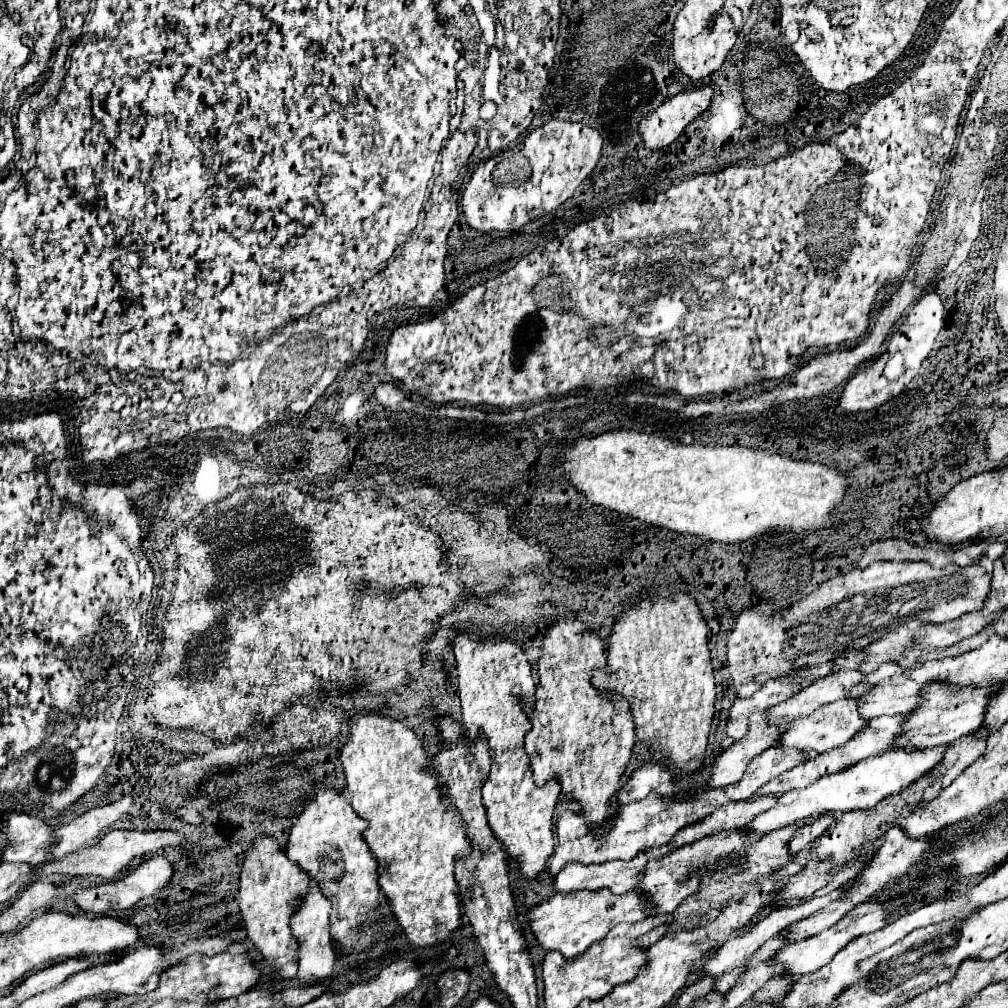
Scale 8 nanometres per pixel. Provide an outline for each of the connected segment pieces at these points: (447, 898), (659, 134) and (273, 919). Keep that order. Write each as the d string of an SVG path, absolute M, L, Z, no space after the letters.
M361 711L349 719L347 737L349 739L341 751L347 793L351 797L353 811L369 823L363 839L379 863L379 883L389 899L391 911L411 945L433 947L447 943L461 927L461 891L455 881L455 857L465 857L469 853L467 827L457 815L455 807L441 797L437 775L433 771L425 771L429 757L425 755L423 743L415 737L411 727L391 717Z
M711 87L695 89L695 91L683 91L671 99L667 99L663 105L659 105L655 111L643 115L639 119L639 135L643 139L645 149L663 149L671 145L683 129L709 107L709 99L713 95Z
M271 835L255 839L251 851L245 857L239 877L239 907L247 929L247 939L261 953L263 961L275 969L275 979L291 981L297 975L297 951L299 941L291 933L293 911L301 905L301 895L307 891L309 879L293 865L285 851Z

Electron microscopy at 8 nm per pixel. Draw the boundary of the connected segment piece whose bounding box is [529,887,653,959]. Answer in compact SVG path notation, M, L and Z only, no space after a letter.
M607 887L603 891L571 891L571 893L557 893L547 903L537 905L529 913L531 929L539 943L545 949L555 949L563 953L563 957L575 957L583 953L591 943L605 939L605 935L621 923L637 923L649 915L653 915L653 905L647 903L645 895L625 893L615 895Z

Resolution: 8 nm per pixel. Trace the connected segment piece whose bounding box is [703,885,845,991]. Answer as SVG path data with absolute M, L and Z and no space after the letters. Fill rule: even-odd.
M841 885L839 889L835 889L835 891L831 891L831 893L827 893L827 895L823 895L823 897L811 897L811 899L807 899L805 903L799 903L799 905L793 905L793 907L777 907L777 909L773 909L765 919L761 919L751 931L741 933L741 935L729 939L729 941L717 951L717 955L715 955L713 959L709 959L709 961L705 963L705 967L703 967L709 977L715 977L715 979L717 979L715 985L713 985L713 989L715 989L715 991L729 991L729 989L737 983L737 977L745 971L745 965L747 965L749 957L751 957L759 947L763 947L769 939L773 939L779 931L783 931L783 929L789 927L791 923L797 923L797 921L801 921L801 919L807 919L807 917L815 915L815 913L817 913L819 909L823 909L827 903L835 901L837 895L841 895L841 891L845 891L845 885Z

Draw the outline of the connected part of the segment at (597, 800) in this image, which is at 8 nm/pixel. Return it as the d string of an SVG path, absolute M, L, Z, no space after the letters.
M569 619L555 623L543 639L543 653L539 659L539 685L531 713L533 727L525 737L525 753L529 755L529 763L533 769L533 781L537 785L545 785L547 779L557 779L563 795L581 805L581 815L589 817L591 827L595 829L603 829L607 821L611 799L613 795L617 795L623 783L635 745L635 731L627 701L621 695L599 695L591 685L591 671L603 667L605 645L599 635L591 633L589 625Z

